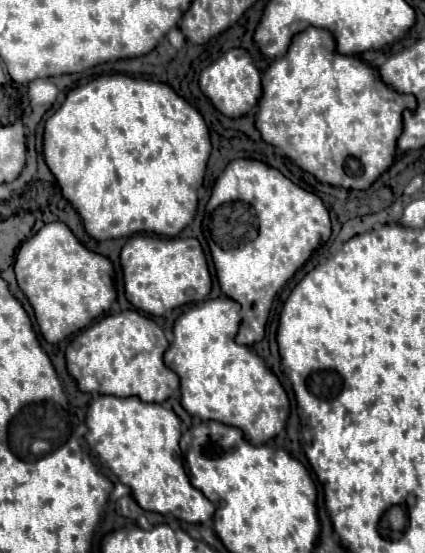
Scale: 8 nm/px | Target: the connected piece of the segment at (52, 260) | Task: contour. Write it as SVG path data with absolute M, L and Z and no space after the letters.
M54 221L34 233L16 255L16 279L34 307L36 321L48 343L58 343L106 313L116 299L114 265L108 257L88 251L66 223Z

